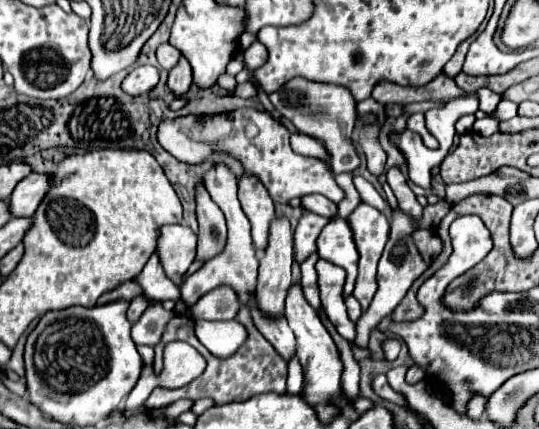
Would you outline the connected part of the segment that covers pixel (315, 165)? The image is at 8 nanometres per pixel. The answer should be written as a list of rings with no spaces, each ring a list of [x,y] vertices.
[[[236,108],[230,114],[188,114],[174,120],[162,120],[158,126],[158,142],[178,162],[200,164],[214,152],[230,154],[236,158],[246,174],[256,176],[268,190],[274,202],[290,202],[306,194],[322,194],[332,202],[342,200],[342,190],[334,182],[332,168],[320,158],[300,156],[292,152],[288,142],[288,128],[276,122],[268,112],[256,108]]]

